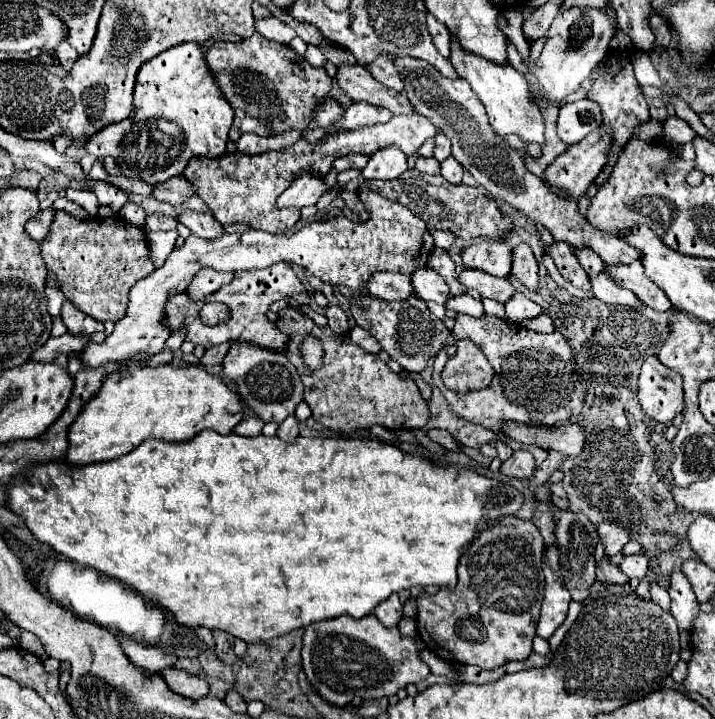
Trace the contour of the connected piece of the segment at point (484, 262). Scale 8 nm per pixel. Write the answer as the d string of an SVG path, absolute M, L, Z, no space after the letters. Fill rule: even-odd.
M477 243L461 251L461 259L469 269L481 269L495 277L507 277L511 271L511 251L507 243Z

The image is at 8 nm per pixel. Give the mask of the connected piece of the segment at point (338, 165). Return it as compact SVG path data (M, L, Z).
M355 153L355 155L341 155L333 161L333 167L337 169L337 173L345 171L345 169L363 169L365 163L367 163L367 155L361 155L361 153Z

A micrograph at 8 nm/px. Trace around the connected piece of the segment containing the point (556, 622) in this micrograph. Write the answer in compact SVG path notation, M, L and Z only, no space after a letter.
M551 545L543 555L543 571L545 571L545 597L541 605L541 615L537 623L537 635L549 639L557 627L563 625L567 617L567 607L571 595L563 583L561 567L559 567L559 547Z

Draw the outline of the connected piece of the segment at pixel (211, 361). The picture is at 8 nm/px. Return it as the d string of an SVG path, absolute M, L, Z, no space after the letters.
M223 343L223 345L217 345L217 347L213 347L213 349L207 349L207 353L203 355L203 361L201 361L201 365L221 365L221 361L223 361L223 357L227 355L227 351L229 351L229 347L231 347L231 343Z

